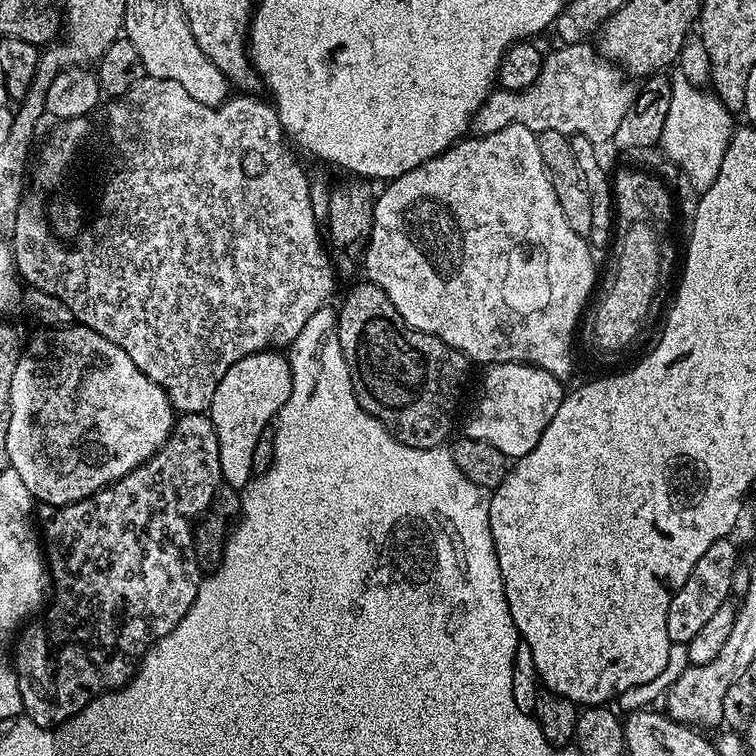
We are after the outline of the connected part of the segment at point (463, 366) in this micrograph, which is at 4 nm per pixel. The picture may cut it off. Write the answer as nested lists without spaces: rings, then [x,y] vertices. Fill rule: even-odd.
[[[363,283],[354,285],[338,304],[338,338],[350,366],[354,394],[398,442],[415,448],[441,447],[449,439],[452,411],[460,387],[468,380],[470,361],[446,342],[414,330],[377,284]]]

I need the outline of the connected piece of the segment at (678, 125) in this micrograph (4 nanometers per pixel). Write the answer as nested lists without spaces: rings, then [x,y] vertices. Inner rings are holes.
[[[676,70],[670,79],[670,106],[666,110],[666,126],[662,126],[659,147],[664,148],[665,154],[680,167],[693,193],[699,194],[714,186],[714,178],[718,178],[718,170],[722,170],[722,157],[734,131],[734,116],[715,94],[701,85],[692,84],[686,74]]]

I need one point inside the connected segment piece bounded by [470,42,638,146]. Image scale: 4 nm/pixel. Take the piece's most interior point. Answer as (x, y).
(577, 92)

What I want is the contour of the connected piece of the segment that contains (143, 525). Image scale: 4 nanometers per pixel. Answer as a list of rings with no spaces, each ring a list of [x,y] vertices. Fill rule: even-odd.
[[[185,412],[173,423],[172,434],[168,437],[168,441],[150,459],[139,464],[134,470],[130,470],[130,474],[118,478],[114,483],[95,492],[93,496],[87,496],[85,500],[52,506],[45,511],[48,513],[44,516],[42,547],[46,557],[46,567],[50,573],[50,603],[43,609],[42,615],[36,618],[41,620],[33,619],[14,640],[14,667],[18,678],[18,694],[22,694],[23,715],[27,719],[43,728],[55,728],[58,724],[65,724],[74,714],[78,714],[78,710],[85,708],[96,696],[123,688],[136,673],[136,666],[145,652],[153,644],[157,644],[163,636],[170,634],[170,630],[174,630],[174,626],[178,626],[182,618],[186,618],[186,610],[190,610],[202,579],[202,569],[200,563],[196,561],[192,530],[196,521],[208,511],[214,494],[221,486],[218,434],[214,430],[211,419],[203,412]]]

